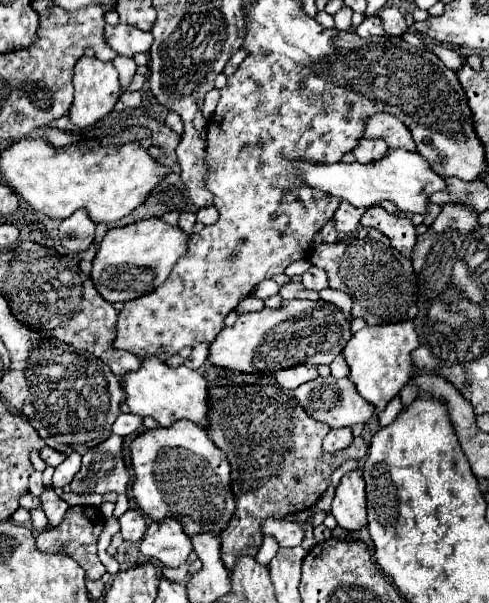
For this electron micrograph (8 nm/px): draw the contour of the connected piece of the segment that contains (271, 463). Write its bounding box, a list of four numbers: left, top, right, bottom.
[206,385,368,569]

